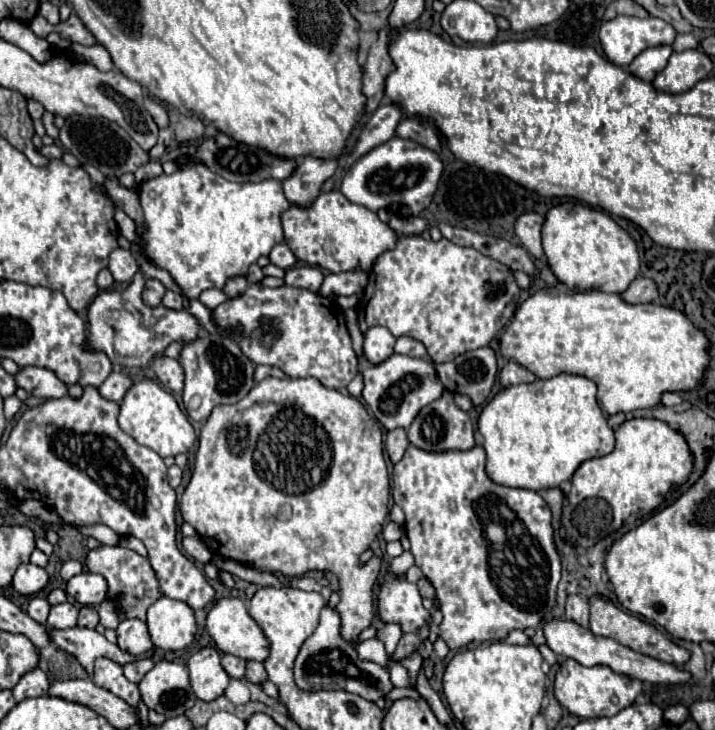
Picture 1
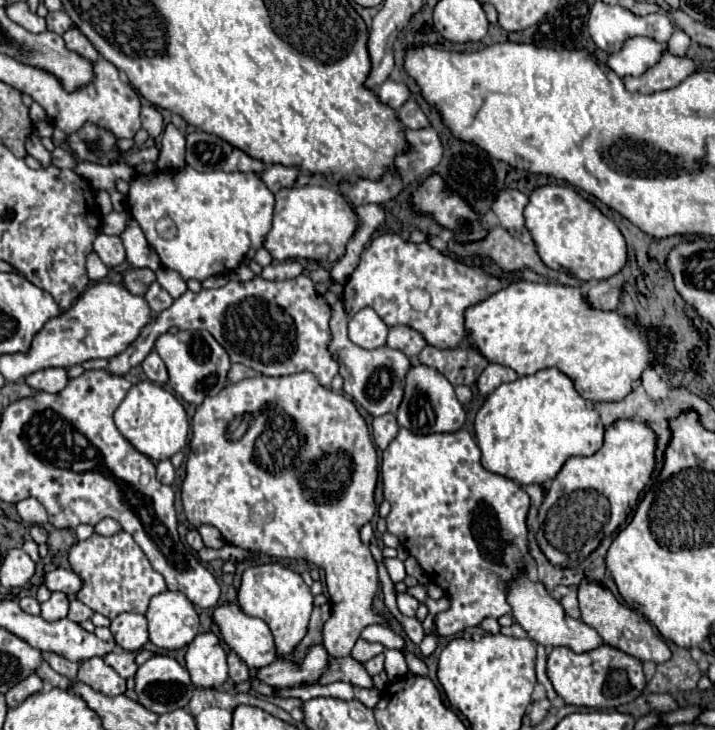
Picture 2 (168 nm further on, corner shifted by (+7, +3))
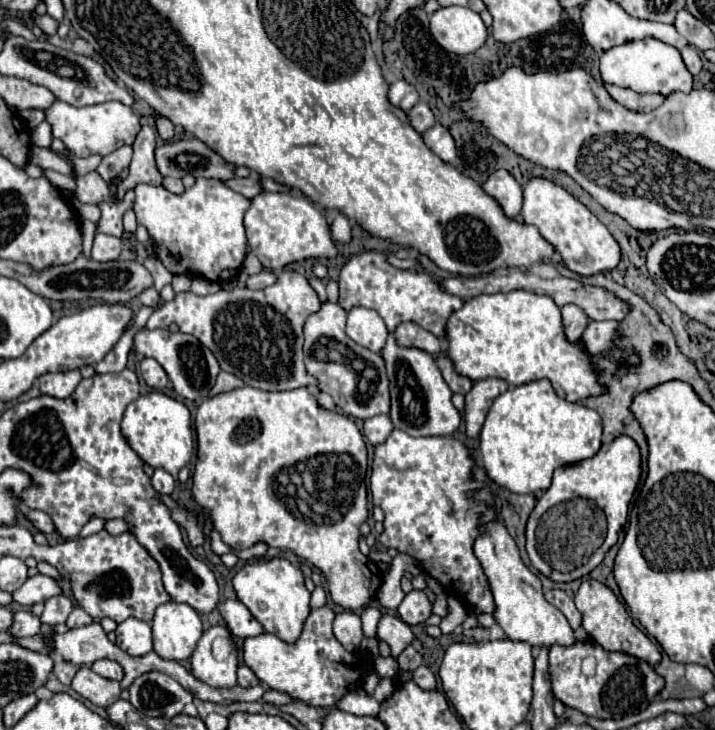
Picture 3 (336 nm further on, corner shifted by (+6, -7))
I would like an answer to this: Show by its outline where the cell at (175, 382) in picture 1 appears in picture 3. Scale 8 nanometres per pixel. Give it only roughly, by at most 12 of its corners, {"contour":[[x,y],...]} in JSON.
{"contour":[[153,358],[141,360],[145,384],[163,390],[169,382]]}

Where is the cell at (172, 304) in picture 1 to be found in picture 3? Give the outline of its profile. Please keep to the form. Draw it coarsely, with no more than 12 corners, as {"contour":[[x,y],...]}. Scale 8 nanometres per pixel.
{"contour":[[151,288],[137,296],[141,306],[157,306],[159,294]]}

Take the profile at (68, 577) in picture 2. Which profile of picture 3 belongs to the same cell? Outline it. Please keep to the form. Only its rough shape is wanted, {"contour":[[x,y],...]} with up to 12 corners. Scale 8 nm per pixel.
{"contour":[[37,574],[13,592],[21,606],[61,594],[59,582]]}

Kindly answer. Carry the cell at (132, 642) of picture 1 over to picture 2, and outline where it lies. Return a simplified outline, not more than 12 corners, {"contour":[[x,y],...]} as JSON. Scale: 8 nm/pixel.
{"contour":[[124,612],[110,624],[116,644],[136,652],[148,642],[146,618]]}

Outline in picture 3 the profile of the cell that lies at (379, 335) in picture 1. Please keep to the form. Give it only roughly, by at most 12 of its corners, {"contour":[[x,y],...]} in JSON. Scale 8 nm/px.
{"contour":[[375,310],[347,312],[347,336],[379,352],[387,328]]}

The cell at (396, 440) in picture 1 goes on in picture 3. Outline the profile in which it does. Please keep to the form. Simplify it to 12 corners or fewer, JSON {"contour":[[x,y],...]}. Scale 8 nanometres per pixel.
{"contour":[[387,414],[367,418],[363,434],[373,446],[385,442],[393,424]]}

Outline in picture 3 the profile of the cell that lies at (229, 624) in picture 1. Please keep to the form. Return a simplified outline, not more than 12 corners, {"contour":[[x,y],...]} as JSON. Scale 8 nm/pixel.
{"contour":[[311,610],[289,644],[243,642],[245,664],[273,690],[333,708],[369,668],[333,636],[335,612]]}

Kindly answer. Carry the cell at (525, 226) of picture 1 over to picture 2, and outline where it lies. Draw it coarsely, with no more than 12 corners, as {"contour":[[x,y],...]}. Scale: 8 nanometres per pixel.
{"contour":[[502,190],[494,214],[504,230],[524,230],[528,196]]}

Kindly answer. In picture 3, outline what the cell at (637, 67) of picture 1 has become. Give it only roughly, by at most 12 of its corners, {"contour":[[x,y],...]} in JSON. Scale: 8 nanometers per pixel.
{"contour":[[657,38],[599,56],[603,82],[639,94],[689,94],[681,52]]}

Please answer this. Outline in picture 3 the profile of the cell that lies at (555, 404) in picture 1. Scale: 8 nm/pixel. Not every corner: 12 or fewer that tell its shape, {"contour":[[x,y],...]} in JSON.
{"contour":[[549,380],[495,398],[481,430],[487,476],[547,490],[593,458],[601,418]]}

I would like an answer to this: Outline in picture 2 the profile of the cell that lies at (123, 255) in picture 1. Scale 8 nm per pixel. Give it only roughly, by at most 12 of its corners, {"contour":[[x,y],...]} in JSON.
{"contour":[[100,234],[94,252],[108,268],[126,258],[118,236]]}

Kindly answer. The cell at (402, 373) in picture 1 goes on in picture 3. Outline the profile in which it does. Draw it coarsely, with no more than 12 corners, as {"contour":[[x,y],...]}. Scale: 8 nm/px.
{"contour":[[327,300],[307,318],[305,366],[353,418],[389,414],[379,354]]}

